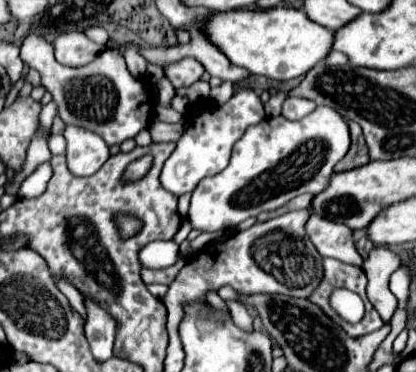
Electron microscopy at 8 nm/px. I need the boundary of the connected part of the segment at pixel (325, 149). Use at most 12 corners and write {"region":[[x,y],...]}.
{"region":[[319,105],[249,127],[197,185],[189,221],[225,231],[327,187],[347,121]]}

